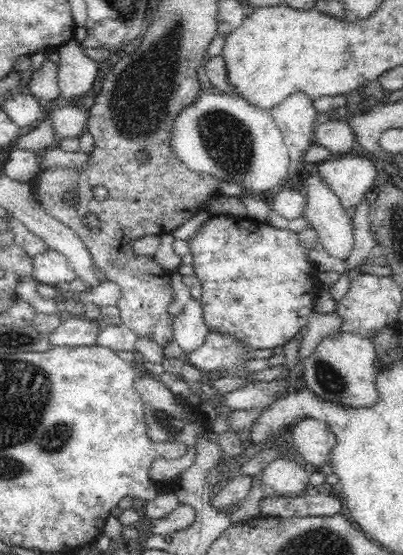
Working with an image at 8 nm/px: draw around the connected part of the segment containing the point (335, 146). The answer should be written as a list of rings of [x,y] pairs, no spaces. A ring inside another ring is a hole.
[[[329,119],[316,124],[313,135],[314,143],[329,149],[331,155],[347,155],[355,143],[355,134],[351,126],[343,120]]]

